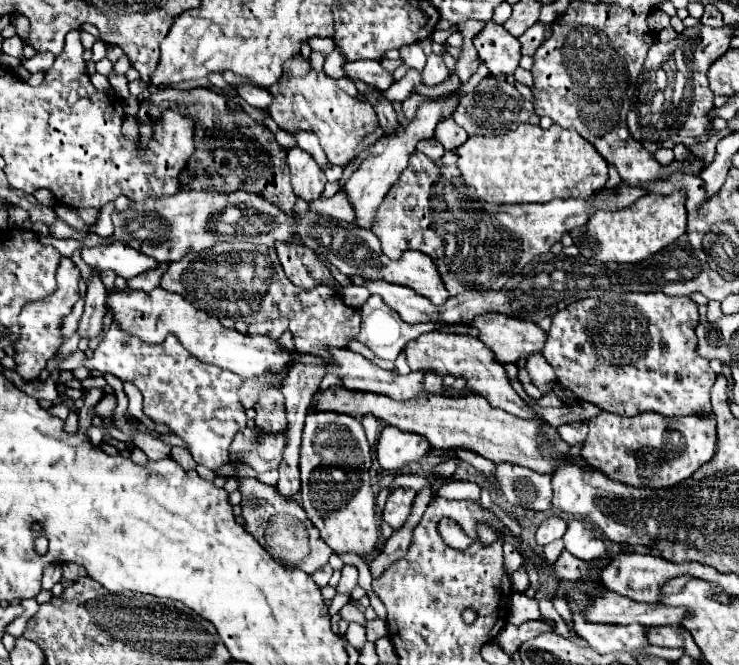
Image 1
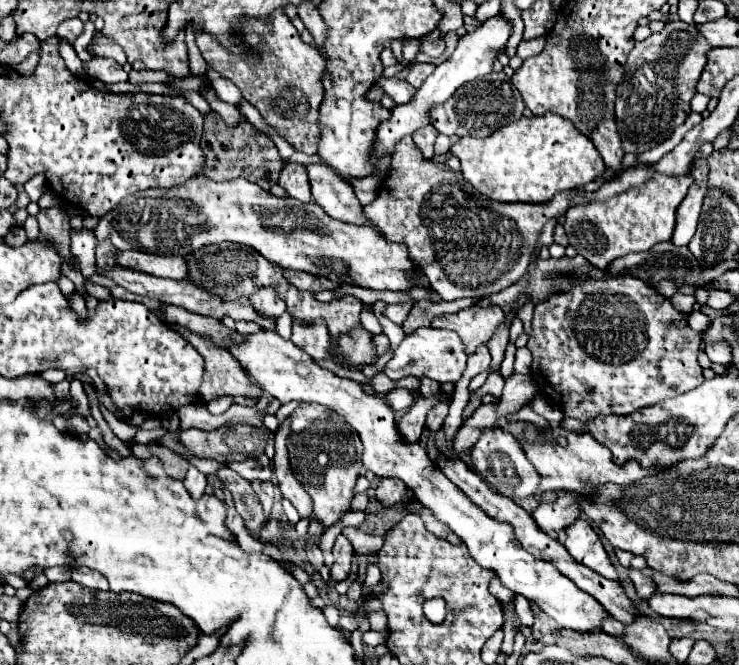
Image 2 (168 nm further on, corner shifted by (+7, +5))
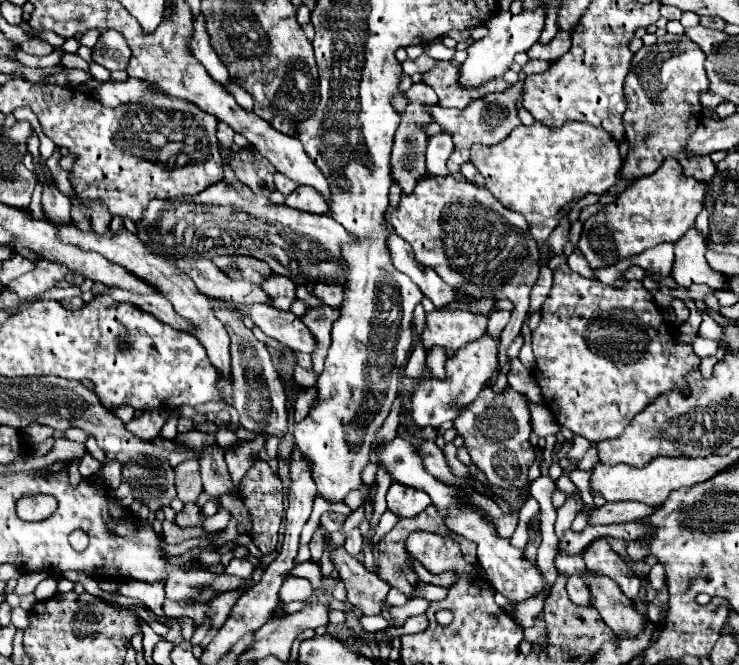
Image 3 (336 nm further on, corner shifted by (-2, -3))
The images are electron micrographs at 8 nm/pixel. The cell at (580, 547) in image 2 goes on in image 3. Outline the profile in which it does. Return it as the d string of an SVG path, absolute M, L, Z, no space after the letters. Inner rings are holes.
M600 538L600 542L592 542L592 546L584 550L582 558L588 570L592 570L594 574L604 574L606 578L612 578L628 598L634 598L638 594L640 580L632 574L626 562L620 560L620 556L608 546L604 538Z

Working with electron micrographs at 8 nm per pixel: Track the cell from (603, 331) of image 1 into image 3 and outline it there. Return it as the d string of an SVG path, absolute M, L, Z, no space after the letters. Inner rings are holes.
M562 264L554 272L554 286L540 312L542 320L532 332L532 348L536 356L534 376L556 422L574 434L580 434L590 442L616 438L632 418L644 410L648 402L660 398L660 394L680 390L688 396L686 378L692 370L698 370L700 358L694 354L692 344L678 344L672 340L662 308L654 302L652 294L640 280L626 280L620 288L614 288L598 280L582 278L572 272L568 264Z

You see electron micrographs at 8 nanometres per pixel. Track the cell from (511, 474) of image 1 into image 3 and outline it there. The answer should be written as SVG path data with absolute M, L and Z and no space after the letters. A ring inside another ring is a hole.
M512 388L502 394L482 390L474 404L462 410L462 414L454 420L454 428L462 434L472 462L484 472L490 486L506 492L528 490L528 468L534 462L534 448L530 444L530 410L522 394Z

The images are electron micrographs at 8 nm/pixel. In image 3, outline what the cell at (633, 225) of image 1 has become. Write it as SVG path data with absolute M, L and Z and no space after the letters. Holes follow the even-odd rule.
M668 158L654 174L638 178L612 204L584 222L578 250L584 254L592 270L600 270L642 254L662 242L676 242L694 226L694 220L702 210L704 192L706 186L702 182L684 176L682 166L674 158Z

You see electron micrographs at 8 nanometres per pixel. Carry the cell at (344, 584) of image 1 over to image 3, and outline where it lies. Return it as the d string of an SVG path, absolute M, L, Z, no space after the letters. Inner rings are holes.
M358 528L346 534L344 548L346 548L346 552L348 552L348 554L352 554L354 558L358 558L358 554L362 552L362 546L364 546L364 538L362 538L362 534L358 532Z

